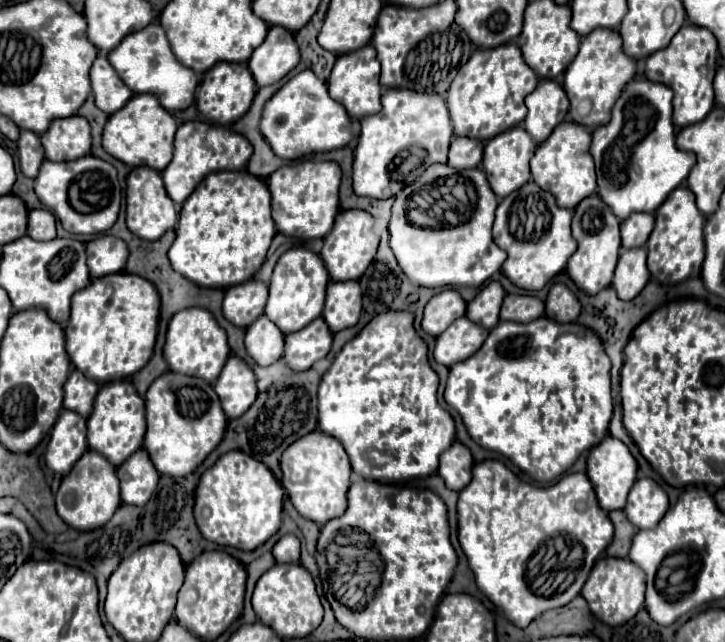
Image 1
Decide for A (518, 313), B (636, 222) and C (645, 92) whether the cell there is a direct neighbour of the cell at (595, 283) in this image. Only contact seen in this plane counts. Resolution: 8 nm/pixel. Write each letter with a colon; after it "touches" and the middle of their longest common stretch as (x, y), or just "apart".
A: apart
B: touches (620, 234)
C: touches (607, 206)

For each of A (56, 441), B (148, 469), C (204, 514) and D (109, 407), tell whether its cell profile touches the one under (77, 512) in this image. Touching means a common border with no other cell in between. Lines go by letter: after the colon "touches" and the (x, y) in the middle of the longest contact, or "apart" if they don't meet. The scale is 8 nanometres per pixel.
A: touches (76, 462)
B: touches (118, 485)
C: apart
D: touches (104, 456)

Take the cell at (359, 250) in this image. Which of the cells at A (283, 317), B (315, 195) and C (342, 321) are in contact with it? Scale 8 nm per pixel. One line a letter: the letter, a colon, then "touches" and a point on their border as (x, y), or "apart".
A: touches (324, 266)
B: touches (332, 226)
C: touches (344, 280)

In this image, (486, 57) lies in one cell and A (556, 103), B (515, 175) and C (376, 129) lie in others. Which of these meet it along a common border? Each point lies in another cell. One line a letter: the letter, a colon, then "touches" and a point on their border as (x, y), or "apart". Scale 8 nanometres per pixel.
A: touches (525, 99)
B: touches (503, 132)
C: touches (449, 116)

